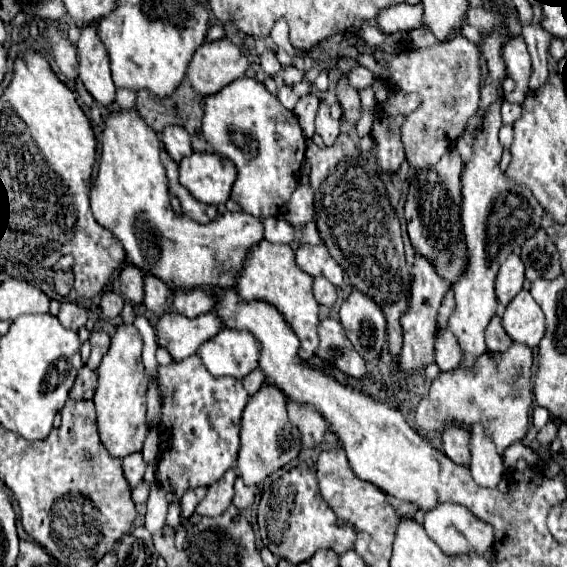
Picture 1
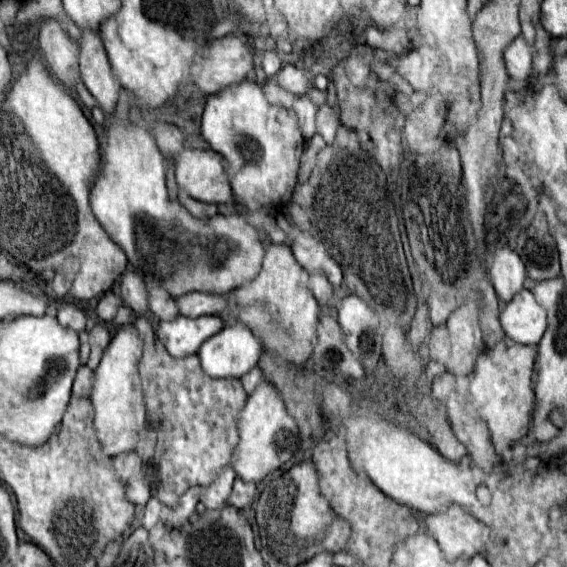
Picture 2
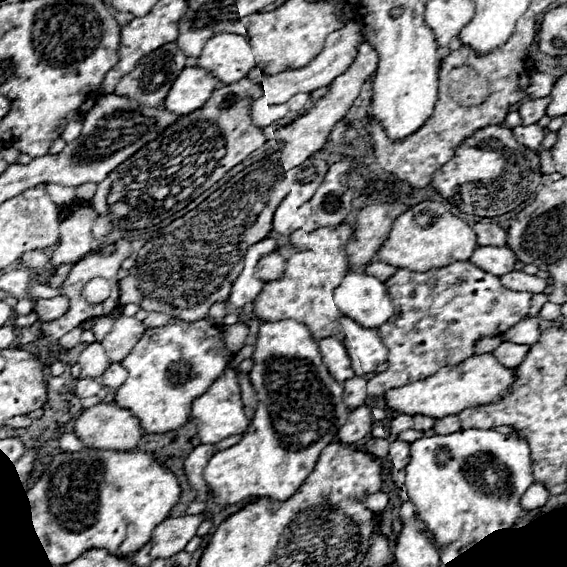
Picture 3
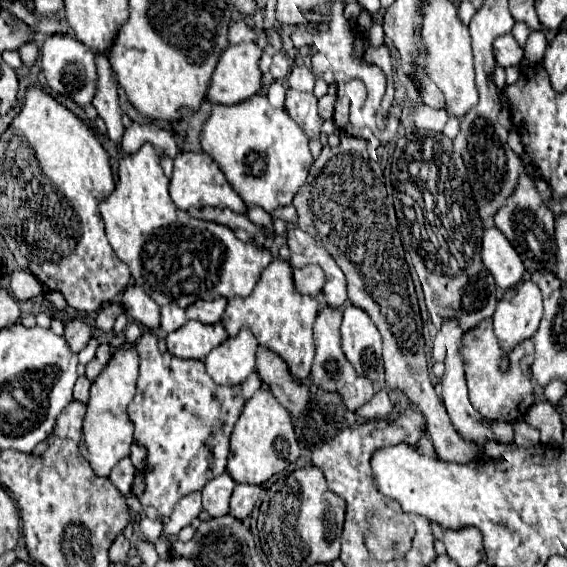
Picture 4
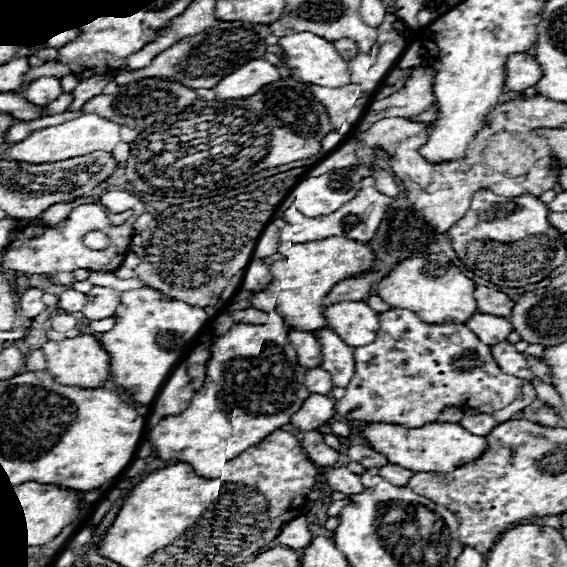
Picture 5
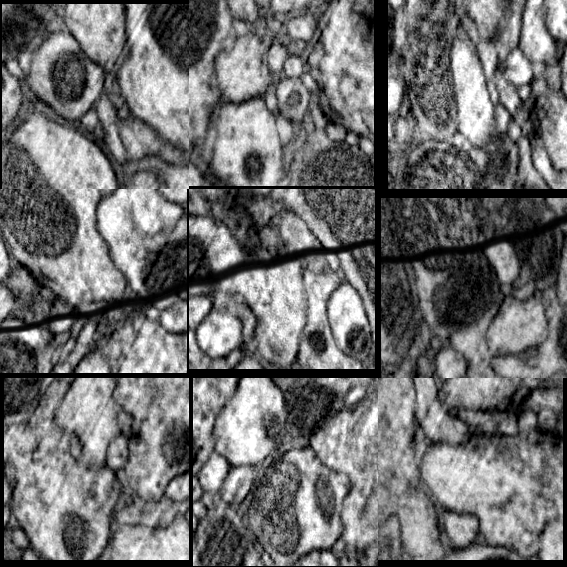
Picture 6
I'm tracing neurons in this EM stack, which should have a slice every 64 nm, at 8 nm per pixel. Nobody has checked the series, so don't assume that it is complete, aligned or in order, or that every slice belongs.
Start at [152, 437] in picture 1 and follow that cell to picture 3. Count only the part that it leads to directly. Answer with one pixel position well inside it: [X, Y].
[487, 344]

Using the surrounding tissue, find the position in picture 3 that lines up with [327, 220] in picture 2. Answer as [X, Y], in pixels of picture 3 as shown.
[212, 276]

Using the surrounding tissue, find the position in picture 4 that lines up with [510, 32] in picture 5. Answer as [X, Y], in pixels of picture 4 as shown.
[508, 540]

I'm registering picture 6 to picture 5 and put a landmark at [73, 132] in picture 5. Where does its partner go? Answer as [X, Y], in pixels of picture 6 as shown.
[476, 92]

